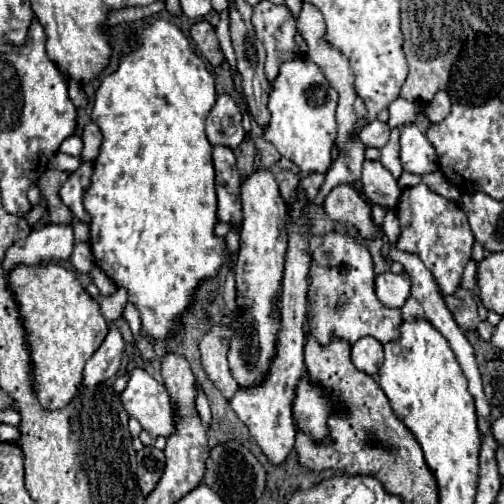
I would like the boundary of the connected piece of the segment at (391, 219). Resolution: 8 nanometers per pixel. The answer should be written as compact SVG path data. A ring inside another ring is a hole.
M388 214L386 216L386 220L384 220L384 226L382 226L382 230L384 230L384 234L388 236L388 240L390 242L396 242L398 240L398 236L400 236L400 228L398 226L394 226L398 220L396 220L396 216L394 214Z

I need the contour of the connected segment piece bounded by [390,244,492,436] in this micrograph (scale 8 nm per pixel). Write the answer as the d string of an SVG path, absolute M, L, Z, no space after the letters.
M390 244L390 258L396 260L396 262L400 262L400 264L404 266L404 270L412 276L412 296L422 304L424 314L426 314L426 320L428 320L434 328L438 328L438 330L444 334L444 338L448 340L448 344L452 346L452 350L454 350L454 354L456 354L456 358L458 358L458 362L460 362L460 366L462 366L462 372L466 374L466 378L468 378L468 382L470 382L470 384L468 384L468 392L472 394L472 398L474 398L474 402L476 402L478 428L480 428L482 436L490 436L490 434L492 434L492 422L488 420L488 416L490 416L490 406L488 406L488 400L486 400L486 396L484 396L484 392L482 392L482 380L480 380L480 370L478 370L478 366L476 366L476 360L474 360L474 350L472 350L470 342L466 340L464 332L460 330L460 326L456 324L452 312L448 312L448 306L446 306L446 302L444 302L444 296L442 296L442 292L440 292L438 282L434 280L432 272L426 270L426 266L422 264L422 260L420 260L418 256L406 254L406 252L398 250L396 244Z

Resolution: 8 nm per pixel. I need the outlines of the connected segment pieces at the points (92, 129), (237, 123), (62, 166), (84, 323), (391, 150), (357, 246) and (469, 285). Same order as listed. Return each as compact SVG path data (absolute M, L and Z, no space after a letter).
M88 122L82 130L82 142L84 142L84 150L82 150L82 160L84 162L94 162L96 156L98 156L98 148L100 148L100 142L102 142L102 134L100 134L100 128L92 122Z
M228 94L218 96L210 110L206 118L206 136L210 144L222 144L228 148L236 148L244 140L246 132L242 128L242 114Z
M62 152L52 154L50 164L48 164L48 168L52 168L52 170L66 170L66 172L74 172L78 166L80 166L78 158L72 158L72 156L62 154Z
M42 262L36 266L18 264L10 274L10 288L18 298L20 316L28 332L36 396L48 410L64 408L80 388L84 364L108 334L100 304L80 286L74 272L54 262Z
M394 128L394 130L392 130L392 134L390 134L388 144L380 148L380 162L382 162L382 164L392 172L394 180L398 180L398 178L400 178L400 174L402 174L398 136L400 136L400 132L398 132L398 128Z
M330 230L322 236L322 242L316 246L314 262L310 266L306 310L306 328L318 344L326 346L332 342L332 338L354 344L364 336L372 336L378 342L386 344L400 336L400 310L388 308L378 300L374 292L374 278L376 272L370 250L352 234Z
M470 260L468 266L466 266L466 270L464 270L464 280L462 280L462 288L464 290L470 290L470 292L476 290L476 286L478 286L478 282L476 282L476 270L478 270L476 262Z

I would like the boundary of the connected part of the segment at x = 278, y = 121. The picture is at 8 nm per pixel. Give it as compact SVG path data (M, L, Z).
M308 56L288 60L280 66L276 80L270 86L268 110L272 114L264 140L272 142L276 150L308 172L326 172L330 166L330 148L336 138L336 104L338 96L320 66Z

